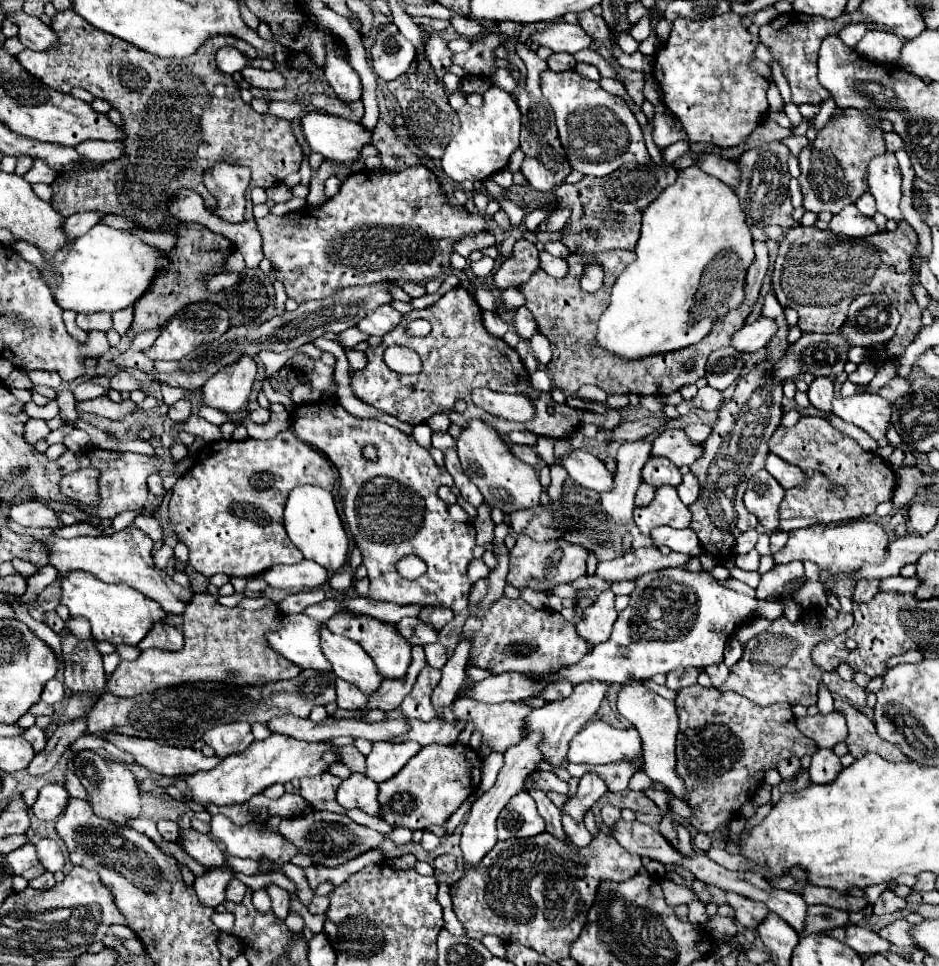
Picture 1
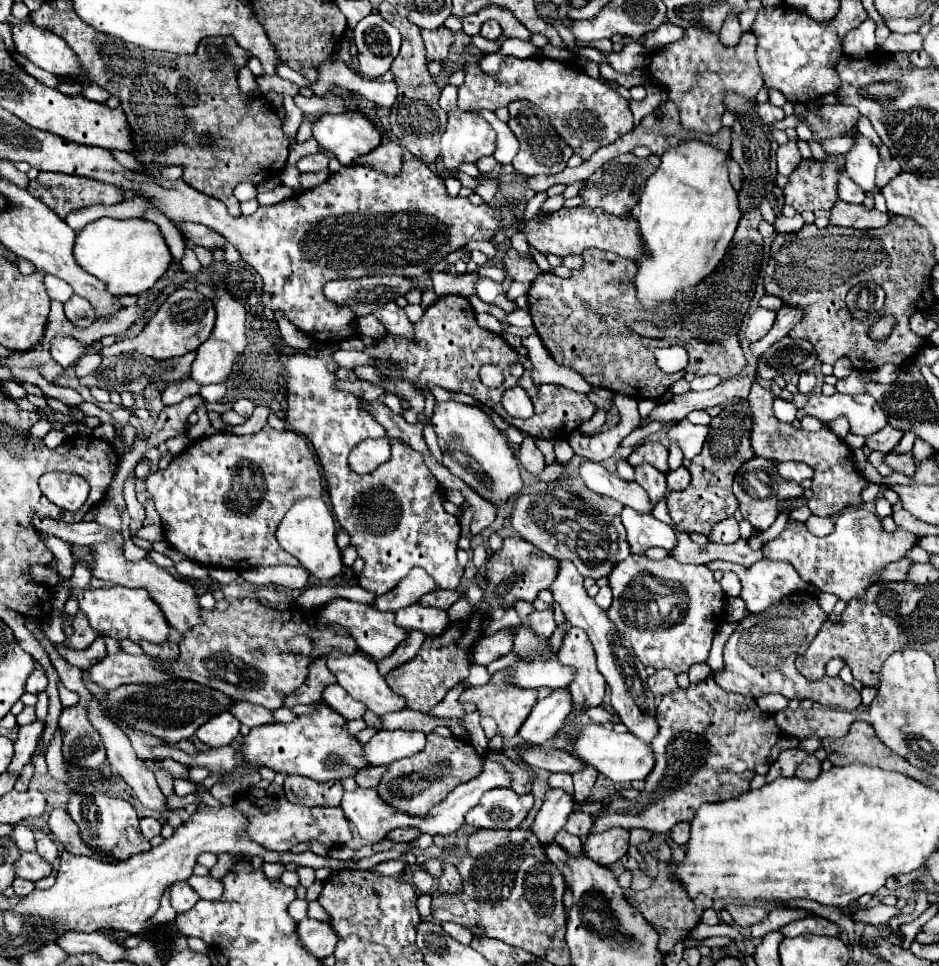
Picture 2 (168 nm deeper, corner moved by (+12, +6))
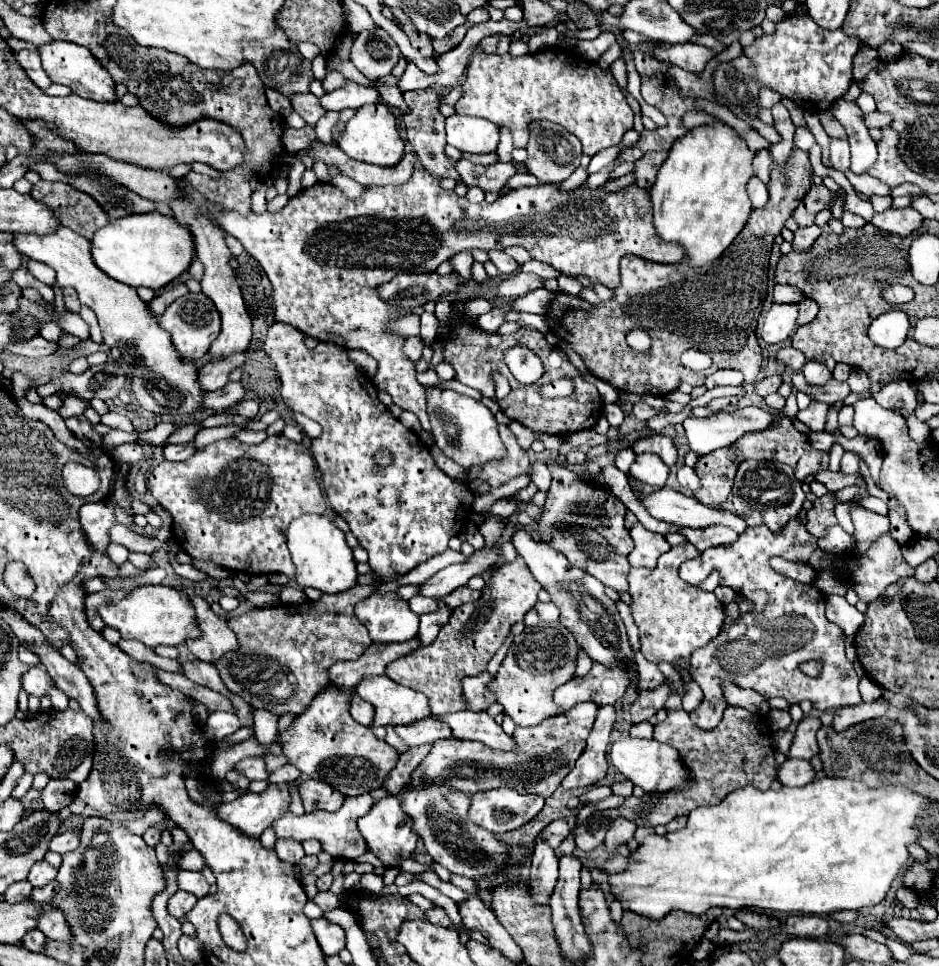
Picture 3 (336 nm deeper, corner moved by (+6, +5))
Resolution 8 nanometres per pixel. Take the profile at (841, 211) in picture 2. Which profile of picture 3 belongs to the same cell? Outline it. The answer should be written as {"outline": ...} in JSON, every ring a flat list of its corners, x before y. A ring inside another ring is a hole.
{"outline":[[889,208,881,214,875,214,871,224,885,230,885,232,895,232,899,236,909,236,911,232,921,228,923,216,915,208,901,208,901,210]]}

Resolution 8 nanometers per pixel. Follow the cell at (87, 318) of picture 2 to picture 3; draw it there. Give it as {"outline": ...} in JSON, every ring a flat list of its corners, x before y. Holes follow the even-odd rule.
{"outline":[[63,288,63,300,65,300,65,306,73,312,79,312,81,308,81,302,77,298,77,292,73,288]]}

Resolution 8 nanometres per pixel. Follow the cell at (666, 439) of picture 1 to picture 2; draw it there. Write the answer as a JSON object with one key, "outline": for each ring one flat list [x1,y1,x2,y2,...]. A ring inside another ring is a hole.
{"outline":[[687,419,677,421,677,423,673,423,667,429,669,441,675,441,679,445,679,449,683,451,685,459,693,459,699,453,699,449,703,447,703,441,707,437,707,433,709,433,709,427,693,425]]}

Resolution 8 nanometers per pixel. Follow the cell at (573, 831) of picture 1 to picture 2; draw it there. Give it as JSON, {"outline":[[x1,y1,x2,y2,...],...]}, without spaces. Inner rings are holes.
{"outline":[[561,829,561,831,555,835,555,839,557,839,565,849,571,849,571,853,581,853,581,851,583,851,579,837,577,837,577,835,567,833,565,829]]}

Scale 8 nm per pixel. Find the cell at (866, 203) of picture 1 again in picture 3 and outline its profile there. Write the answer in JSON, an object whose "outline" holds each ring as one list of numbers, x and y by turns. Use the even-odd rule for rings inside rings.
{"outline":[[837,138,831,140,831,162,833,162,833,168,837,168,841,172,849,168,849,144,847,144,847,140,837,140]]}

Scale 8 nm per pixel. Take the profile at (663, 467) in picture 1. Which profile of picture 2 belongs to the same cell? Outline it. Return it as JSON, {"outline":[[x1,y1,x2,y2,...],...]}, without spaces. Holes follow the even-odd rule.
{"outline":[[643,443,639,445,631,455,629,455,629,465,637,467,637,465,653,465,655,469,659,469,661,473,669,473,669,463,667,463,667,447,663,447,661,443]]}

